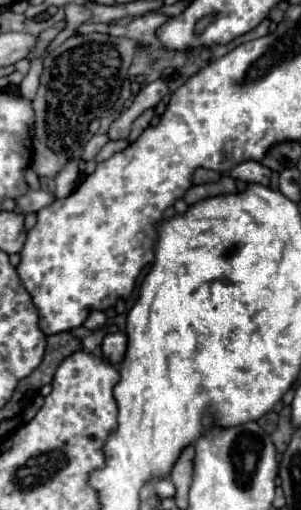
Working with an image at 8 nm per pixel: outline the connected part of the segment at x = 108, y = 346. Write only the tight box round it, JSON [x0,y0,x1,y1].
[102,333,126,365]

